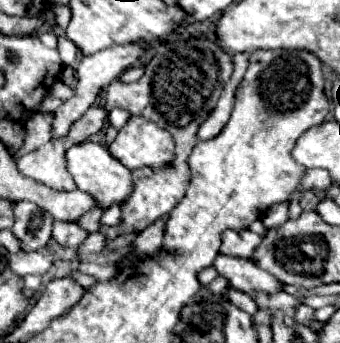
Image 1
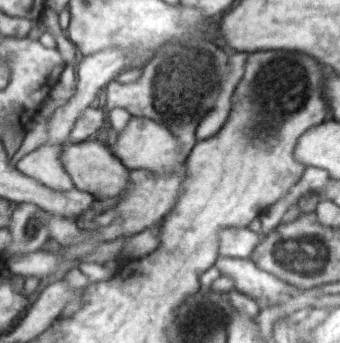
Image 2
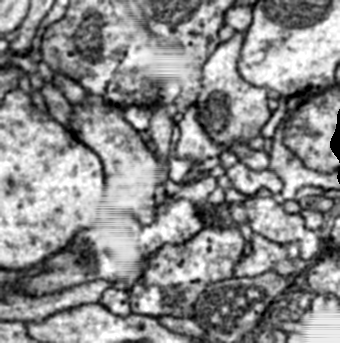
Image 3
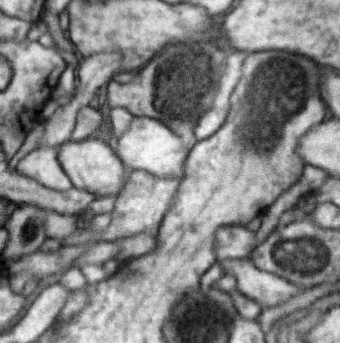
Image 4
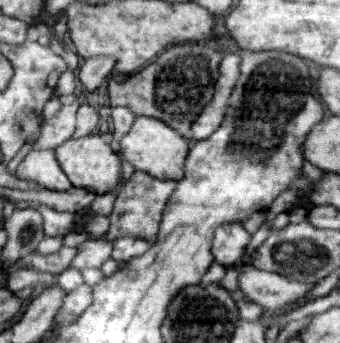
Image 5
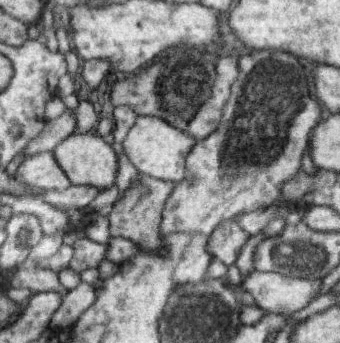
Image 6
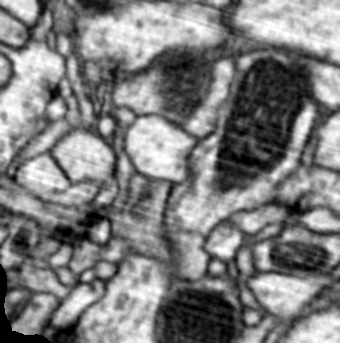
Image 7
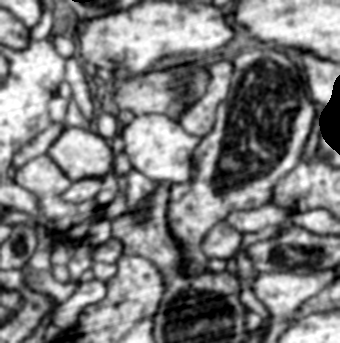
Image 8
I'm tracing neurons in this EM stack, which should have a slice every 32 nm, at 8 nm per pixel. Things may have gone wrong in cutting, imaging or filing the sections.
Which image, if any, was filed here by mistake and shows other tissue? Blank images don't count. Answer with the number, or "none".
3

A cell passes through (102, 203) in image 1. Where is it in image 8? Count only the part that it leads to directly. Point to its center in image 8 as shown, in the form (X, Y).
(78, 153)

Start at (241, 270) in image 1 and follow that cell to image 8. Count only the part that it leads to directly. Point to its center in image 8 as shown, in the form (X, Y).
(282, 294)

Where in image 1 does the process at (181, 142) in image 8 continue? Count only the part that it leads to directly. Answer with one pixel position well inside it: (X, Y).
(142, 144)

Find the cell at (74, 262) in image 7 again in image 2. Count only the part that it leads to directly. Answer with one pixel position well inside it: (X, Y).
(106, 251)

